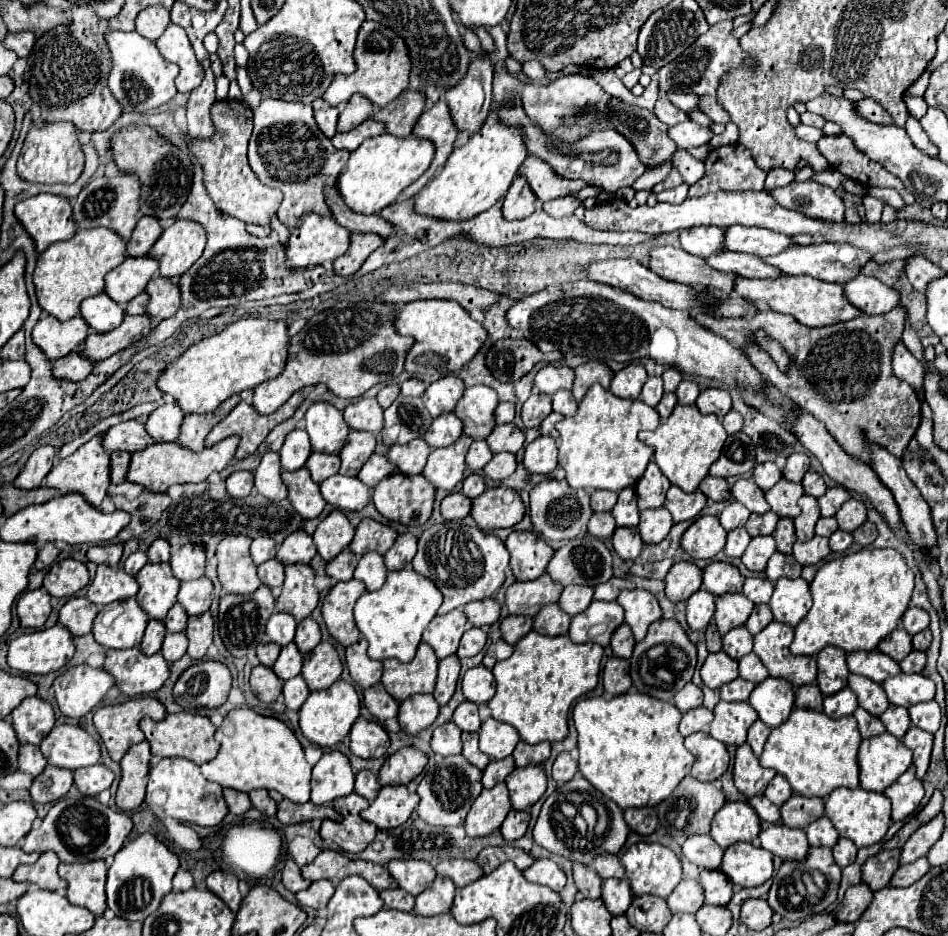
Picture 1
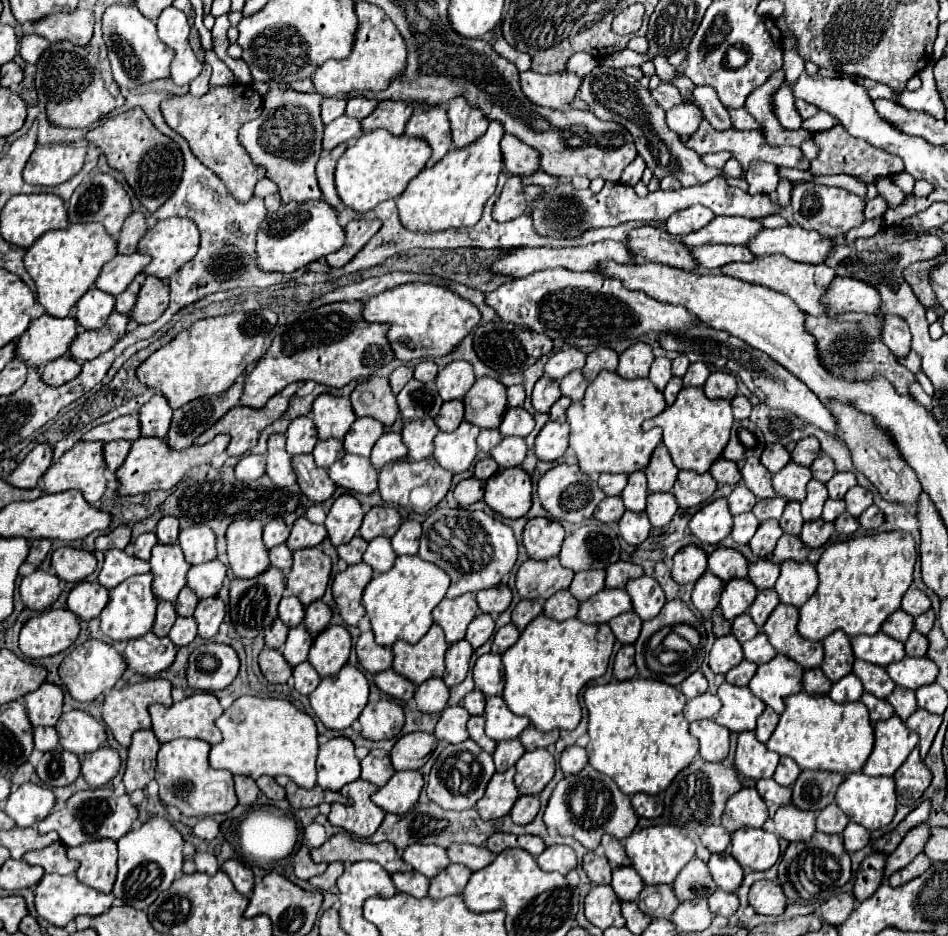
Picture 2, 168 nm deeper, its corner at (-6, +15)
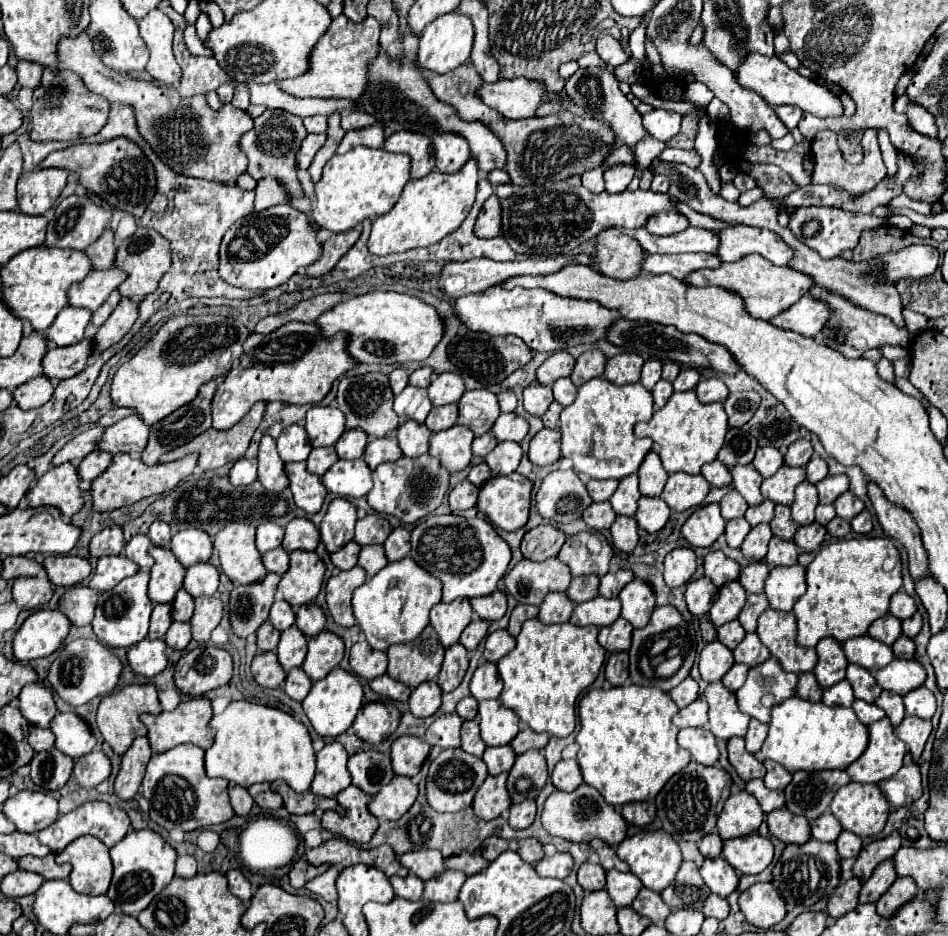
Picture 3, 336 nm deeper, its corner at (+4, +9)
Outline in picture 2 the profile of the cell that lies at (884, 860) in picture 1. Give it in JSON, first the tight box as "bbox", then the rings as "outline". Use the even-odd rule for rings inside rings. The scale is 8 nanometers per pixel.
{"bbox":[853,852,885,902],"outline":[[[873,852],[871,856],[867,856],[859,870],[857,870],[857,880],[853,886],[853,896],[863,902],[867,900],[883,882],[883,864],[885,864],[885,854],[881,852]]]}

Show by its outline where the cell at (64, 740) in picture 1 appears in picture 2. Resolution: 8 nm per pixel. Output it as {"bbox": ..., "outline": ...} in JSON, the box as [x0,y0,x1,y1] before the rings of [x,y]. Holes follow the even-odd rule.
{"bbox":[55,710,107,756],"outline":[[[71,710],[61,714],[55,728],[59,732],[61,746],[77,756],[89,754],[107,744],[105,726],[83,710]]]}

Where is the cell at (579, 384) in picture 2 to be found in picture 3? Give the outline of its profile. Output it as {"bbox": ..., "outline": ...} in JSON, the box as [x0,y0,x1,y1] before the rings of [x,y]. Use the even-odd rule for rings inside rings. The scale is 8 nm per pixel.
{"bbox":[553,378,577,406],"outline":[[[561,378],[553,384],[553,394],[561,406],[569,406],[577,396],[577,386],[571,382],[571,378]]]}

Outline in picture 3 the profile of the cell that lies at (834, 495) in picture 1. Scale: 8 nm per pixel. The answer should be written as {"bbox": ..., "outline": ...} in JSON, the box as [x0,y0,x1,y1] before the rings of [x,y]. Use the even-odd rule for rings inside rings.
{"bbox":[817,474,849,504],"outline":[[[829,474],[827,478],[823,478],[817,484],[817,490],[819,490],[819,502],[821,504],[833,504],[839,494],[849,490],[849,478],[845,474],[841,474],[841,476]]]}

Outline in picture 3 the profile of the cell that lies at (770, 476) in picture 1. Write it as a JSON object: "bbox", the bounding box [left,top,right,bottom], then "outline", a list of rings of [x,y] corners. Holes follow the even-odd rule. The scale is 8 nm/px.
{"bbox":[753,446,783,478],"outline":[[[771,446],[759,448],[753,458],[753,466],[763,478],[769,478],[783,466],[783,456],[779,454],[777,448],[771,448]]]}

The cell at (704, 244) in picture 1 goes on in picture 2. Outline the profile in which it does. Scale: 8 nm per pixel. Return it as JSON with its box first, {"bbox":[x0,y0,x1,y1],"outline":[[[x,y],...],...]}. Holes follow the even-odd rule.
{"bbox":[665,206,713,236],"outline":[[[699,206],[685,208],[667,218],[665,230],[671,236],[685,236],[687,232],[695,232],[695,230],[703,228],[703,224],[711,222],[711,218],[713,218],[713,212],[709,208],[699,208]]]}

